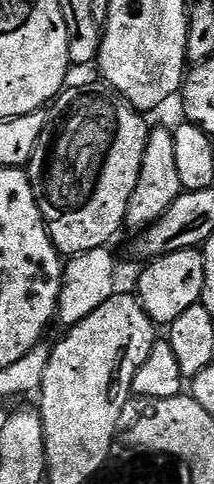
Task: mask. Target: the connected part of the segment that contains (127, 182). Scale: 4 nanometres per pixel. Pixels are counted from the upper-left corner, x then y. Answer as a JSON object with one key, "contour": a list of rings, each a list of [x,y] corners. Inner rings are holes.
{"contour":[[[73,86],[63,90],[56,103],[57,106],[66,107],[66,111],[58,111],[49,116],[28,164],[30,184],[46,222],[50,240],[57,251],[66,257],[105,248],[110,243],[109,239],[118,230],[123,230],[128,201],[132,197],[132,189],[136,189],[144,161],[144,149],[151,132],[151,128],[146,127],[147,116],[143,112],[135,109],[109,86],[101,86],[90,87],[87,91]]]}

